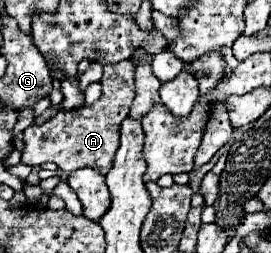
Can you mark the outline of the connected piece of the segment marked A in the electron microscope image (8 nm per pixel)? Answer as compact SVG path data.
M130 61L104 65L100 83L102 95L92 105L82 105L72 111L58 111L44 125L30 125L24 131L22 163L38 167L52 161L66 175L82 167L98 169L102 175L110 171L114 153L120 145L120 123L128 117L134 99L134 65Z

